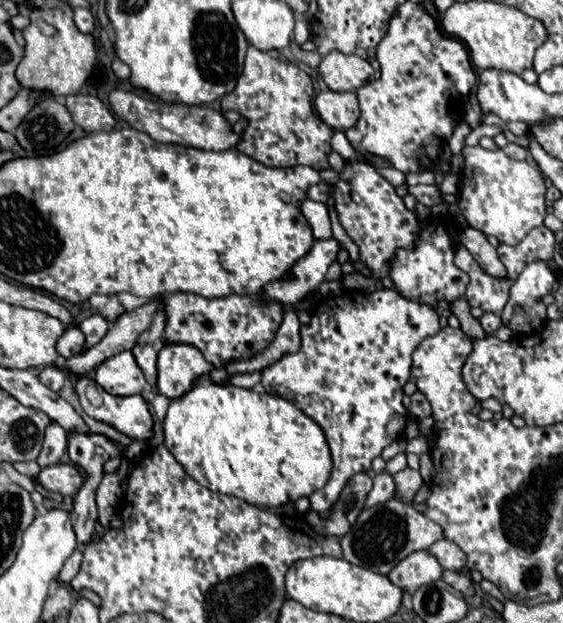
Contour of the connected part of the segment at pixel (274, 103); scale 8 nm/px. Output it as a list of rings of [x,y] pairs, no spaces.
[[[248,46],[246,64],[242,70],[242,76],[238,78],[236,88],[222,98],[222,110],[236,110],[248,120],[248,128],[242,132],[242,142],[236,146],[242,154],[254,158],[256,162],[268,166],[268,168],[288,168],[288,166],[310,166],[316,170],[328,168],[328,152],[330,152],[330,138],[334,130],[324,124],[324,120],[312,110],[312,80],[310,76],[300,70],[296,64],[286,60],[278,50],[258,50],[254,46]]]

